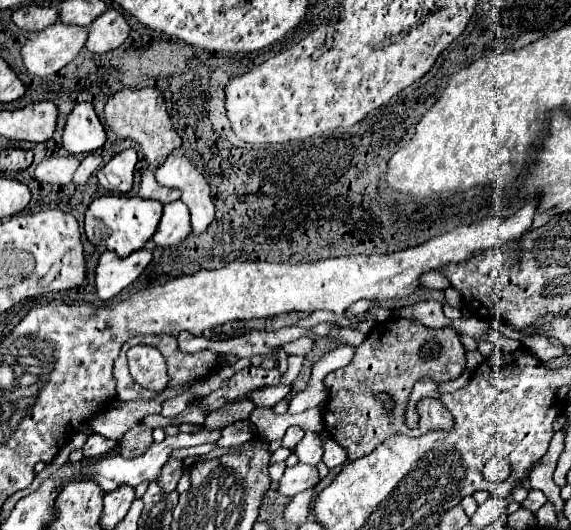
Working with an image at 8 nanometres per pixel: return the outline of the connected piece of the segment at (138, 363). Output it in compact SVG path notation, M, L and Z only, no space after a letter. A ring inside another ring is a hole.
M135 345L127 351L131 377L151 391L163 391L167 385L167 369L159 349L151 345Z

